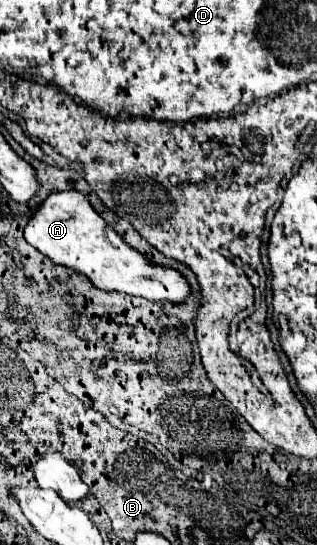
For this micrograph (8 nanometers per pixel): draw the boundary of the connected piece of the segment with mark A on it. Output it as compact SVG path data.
M77 190L51 192L29 218L25 226L25 240L55 264L79 272L81 276L89 278L95 288L105 292L123 292L169 302L179 302L189 294L189 284L177 270L155 266L137 250L127 246Z

